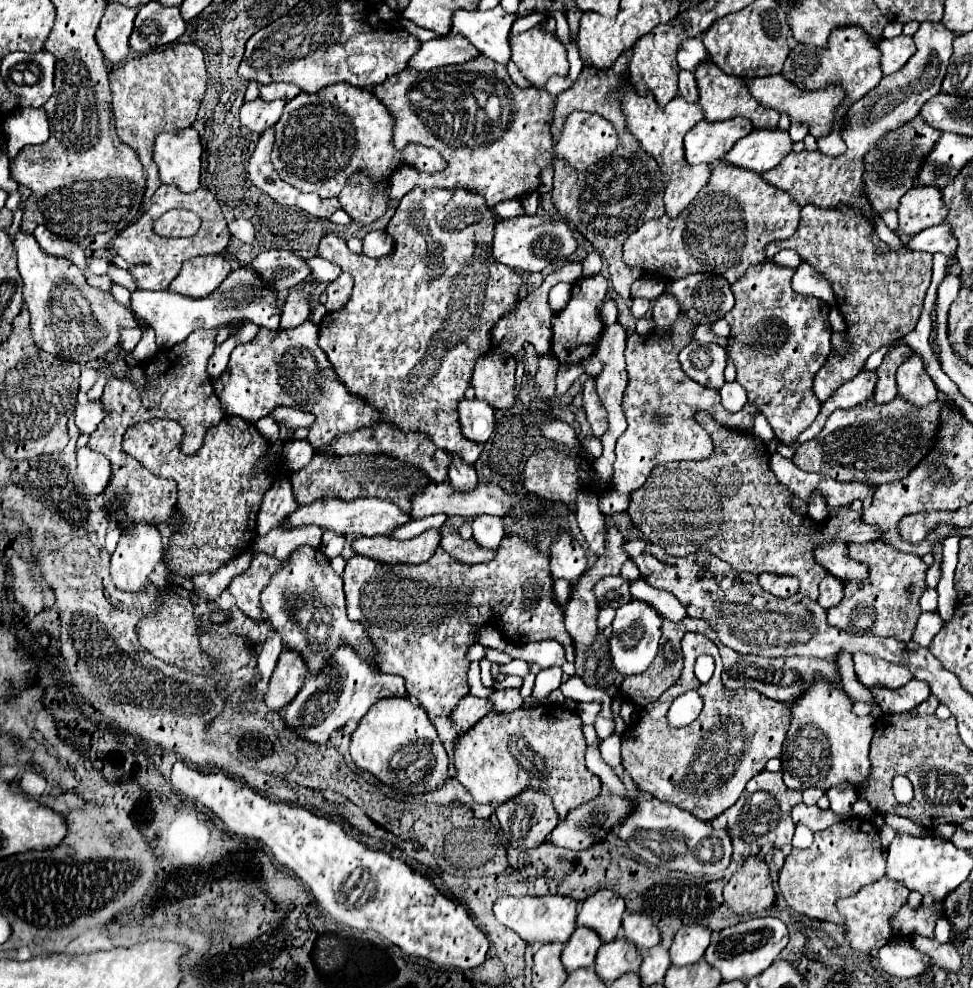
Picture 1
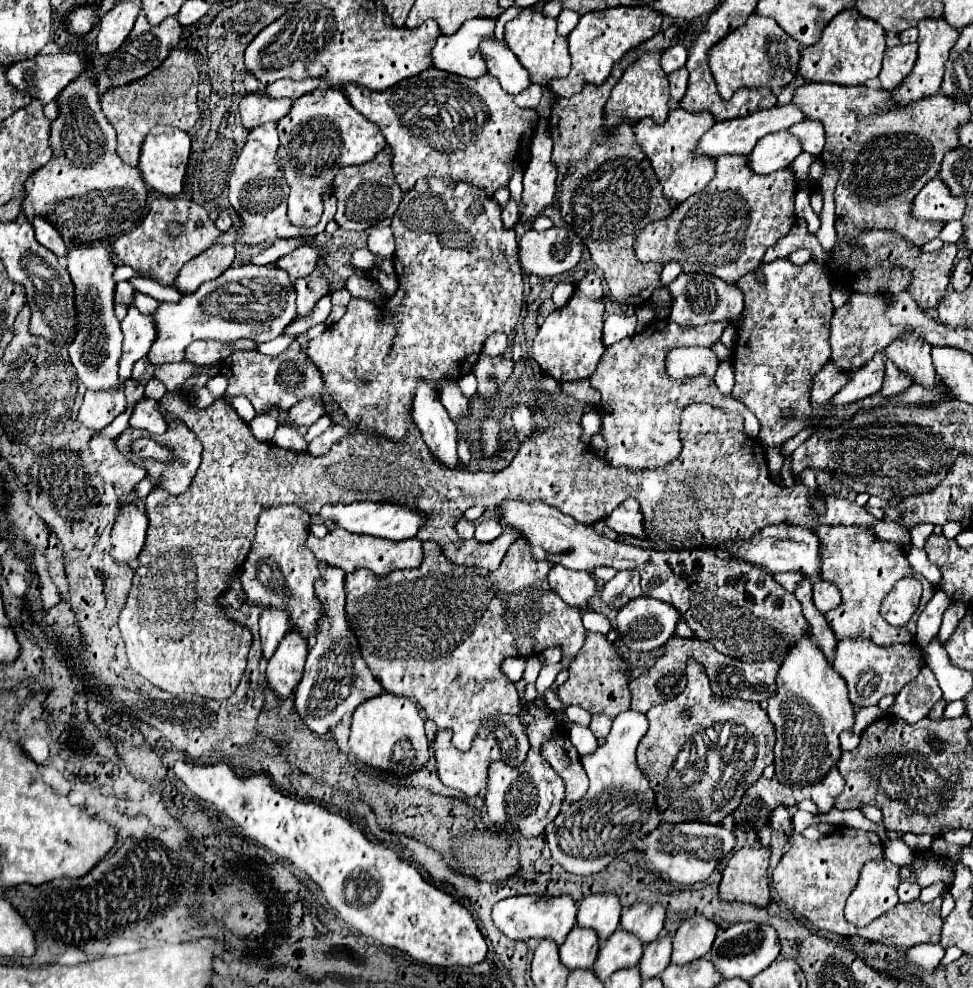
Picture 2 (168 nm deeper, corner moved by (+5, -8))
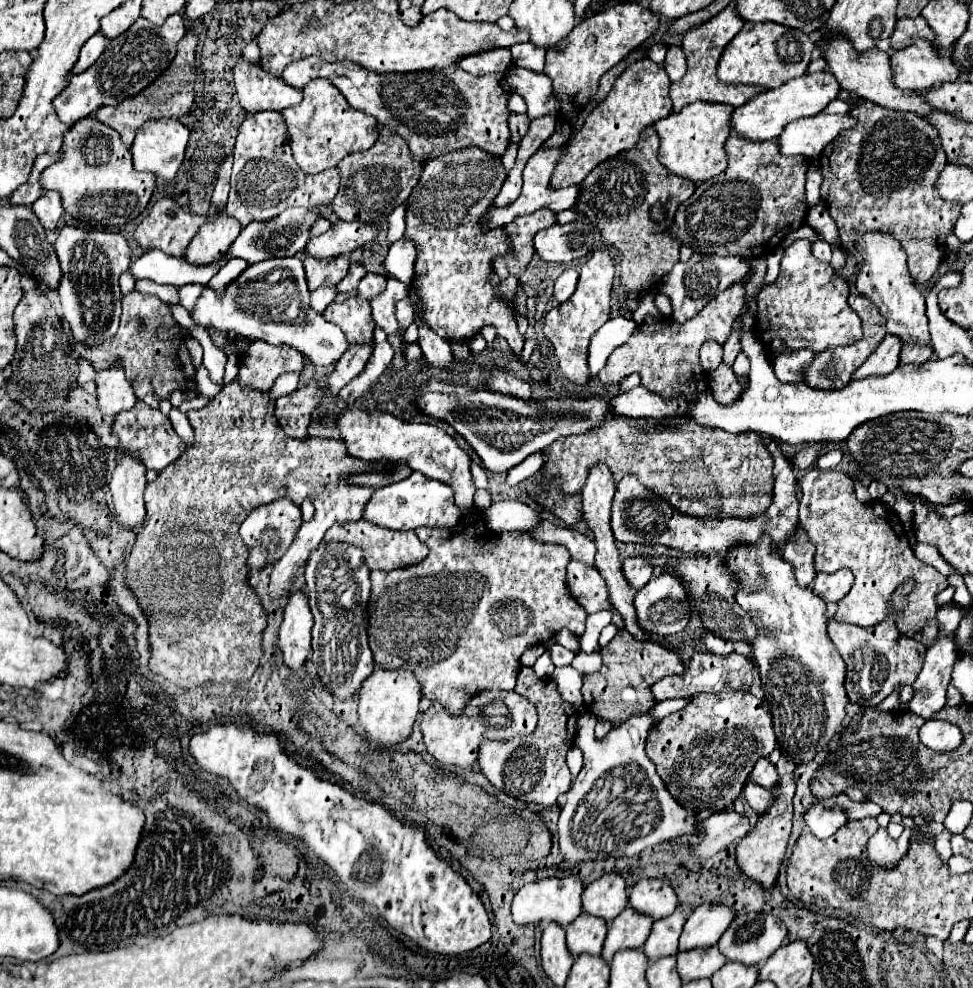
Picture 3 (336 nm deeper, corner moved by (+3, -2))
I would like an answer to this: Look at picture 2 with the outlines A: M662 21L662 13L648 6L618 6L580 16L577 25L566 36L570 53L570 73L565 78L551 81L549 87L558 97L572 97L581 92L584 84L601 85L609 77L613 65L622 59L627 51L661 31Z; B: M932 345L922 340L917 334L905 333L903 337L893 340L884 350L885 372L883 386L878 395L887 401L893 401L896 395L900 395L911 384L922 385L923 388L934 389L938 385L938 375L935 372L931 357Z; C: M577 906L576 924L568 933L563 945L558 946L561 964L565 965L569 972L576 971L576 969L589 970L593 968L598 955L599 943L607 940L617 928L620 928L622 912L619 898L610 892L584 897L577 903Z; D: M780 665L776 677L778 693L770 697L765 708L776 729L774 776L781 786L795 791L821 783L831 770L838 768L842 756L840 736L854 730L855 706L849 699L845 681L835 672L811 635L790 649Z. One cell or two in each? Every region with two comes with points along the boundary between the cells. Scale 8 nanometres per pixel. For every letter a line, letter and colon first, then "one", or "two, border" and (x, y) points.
A: one
B: two, border (885, 358), (903, 372), (912, 383)
C: two, border (576, 924), (591, 928), (596, 933), (599, 942)
D: one

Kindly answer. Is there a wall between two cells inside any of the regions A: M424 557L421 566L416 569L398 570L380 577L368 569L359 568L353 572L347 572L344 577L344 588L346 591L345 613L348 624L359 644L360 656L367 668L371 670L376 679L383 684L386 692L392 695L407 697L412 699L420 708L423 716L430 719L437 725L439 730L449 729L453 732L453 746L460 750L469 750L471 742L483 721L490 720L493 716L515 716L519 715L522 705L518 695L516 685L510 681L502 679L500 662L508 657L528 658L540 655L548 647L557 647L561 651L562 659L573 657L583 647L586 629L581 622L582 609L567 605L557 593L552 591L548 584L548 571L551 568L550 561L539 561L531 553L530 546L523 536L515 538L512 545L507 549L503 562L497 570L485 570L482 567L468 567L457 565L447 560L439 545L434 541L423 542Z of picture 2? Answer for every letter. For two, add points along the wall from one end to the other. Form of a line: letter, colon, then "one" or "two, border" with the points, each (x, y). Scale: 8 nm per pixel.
A: one

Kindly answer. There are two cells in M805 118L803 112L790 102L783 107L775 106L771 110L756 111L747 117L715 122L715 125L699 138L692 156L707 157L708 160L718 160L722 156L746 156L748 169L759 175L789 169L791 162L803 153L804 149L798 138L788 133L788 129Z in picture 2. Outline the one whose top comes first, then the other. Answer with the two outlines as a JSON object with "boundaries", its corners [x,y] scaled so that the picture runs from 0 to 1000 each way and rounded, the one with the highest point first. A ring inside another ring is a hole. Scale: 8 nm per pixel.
{"boundaries":[[[[812,103],[805,108],[797,107],[792,111],[777,112],[768,118],[735,123],[735,127],[718,140],[711,158],[727,159],[728,162],[738,162],[742,158],[767,158],[772,156],[772,152],[776,150],[777,145],[785,137],[810,132],[813,127],[826,122],[827,119],[825,113],[817,109],[817,105]]],[[[810,132],[797,133],[782,139],[772,156],[767,157],[769,171],[780,177],[790,177],[812,170],[813,164],[825,155],[823,144]]]]}

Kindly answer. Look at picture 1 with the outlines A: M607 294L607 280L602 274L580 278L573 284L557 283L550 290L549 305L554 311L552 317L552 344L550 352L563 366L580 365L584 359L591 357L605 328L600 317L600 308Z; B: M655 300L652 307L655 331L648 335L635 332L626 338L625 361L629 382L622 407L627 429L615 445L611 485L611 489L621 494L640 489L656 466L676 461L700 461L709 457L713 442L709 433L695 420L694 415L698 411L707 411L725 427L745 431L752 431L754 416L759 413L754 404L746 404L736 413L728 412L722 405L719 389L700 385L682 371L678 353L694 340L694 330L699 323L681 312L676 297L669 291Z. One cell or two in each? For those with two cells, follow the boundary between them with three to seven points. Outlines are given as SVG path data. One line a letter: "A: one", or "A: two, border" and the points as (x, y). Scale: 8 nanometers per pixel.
A: two, border (573, 284), (569, 300), (561, 310), (554, 314)
B: two, border (680, 311), (664, 331), (659, 332), (655, 330)

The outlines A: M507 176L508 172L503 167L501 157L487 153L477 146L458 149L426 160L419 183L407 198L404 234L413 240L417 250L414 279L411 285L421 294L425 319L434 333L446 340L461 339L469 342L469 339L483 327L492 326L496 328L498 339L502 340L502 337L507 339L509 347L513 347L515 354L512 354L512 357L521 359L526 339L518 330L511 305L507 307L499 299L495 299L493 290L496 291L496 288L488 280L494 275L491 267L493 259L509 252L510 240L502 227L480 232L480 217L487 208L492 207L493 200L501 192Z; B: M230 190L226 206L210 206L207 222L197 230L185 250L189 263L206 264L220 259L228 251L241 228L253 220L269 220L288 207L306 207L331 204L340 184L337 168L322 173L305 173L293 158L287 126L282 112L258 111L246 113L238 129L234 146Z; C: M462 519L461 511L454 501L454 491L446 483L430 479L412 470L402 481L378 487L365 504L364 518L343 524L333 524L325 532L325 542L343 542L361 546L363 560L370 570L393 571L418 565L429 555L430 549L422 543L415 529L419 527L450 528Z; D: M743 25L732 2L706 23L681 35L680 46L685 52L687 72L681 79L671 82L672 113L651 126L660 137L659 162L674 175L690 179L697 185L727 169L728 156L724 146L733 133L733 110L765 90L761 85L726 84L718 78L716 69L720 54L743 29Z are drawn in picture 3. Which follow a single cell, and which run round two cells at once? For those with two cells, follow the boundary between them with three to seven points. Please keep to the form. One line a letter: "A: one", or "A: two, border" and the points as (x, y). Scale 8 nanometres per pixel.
A: one
B: two, border (226, 206), (225, 211), (233, 216), (242, 226)
C: two, border (363, 518), (394, 530), (414, 530)
D: two, border (736, 107), (732, 104), (695, 100), (689, 102), (680, 111), (672, 112)

